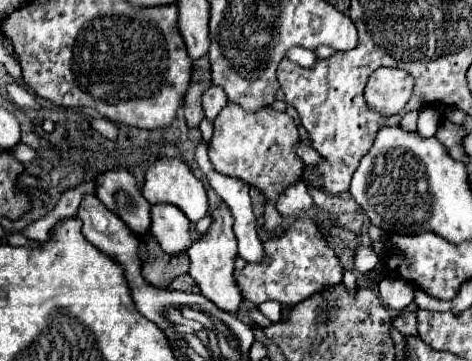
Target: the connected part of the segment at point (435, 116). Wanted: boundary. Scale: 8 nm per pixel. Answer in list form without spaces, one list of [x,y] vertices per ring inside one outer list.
[[[422,108],[418,112],[418,130],[420,130],[418,134],[424,138],[436,136],[442,120],[444,120],[444,116],[440,112],[436,112],[434,108]]]

